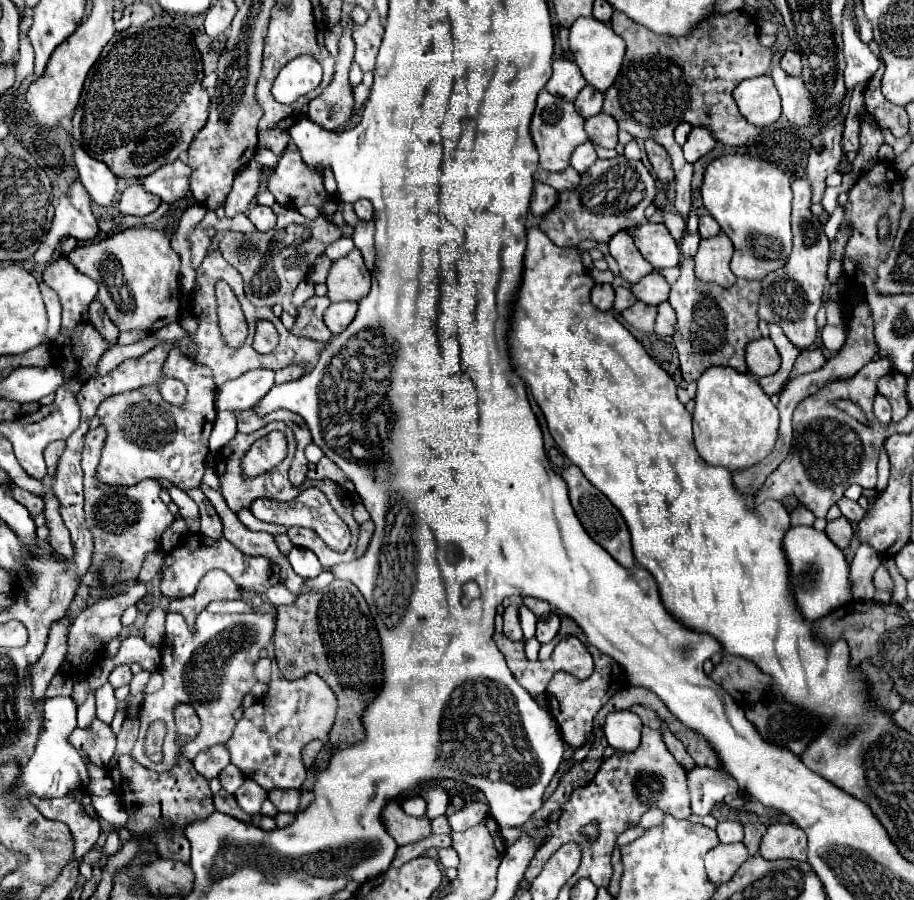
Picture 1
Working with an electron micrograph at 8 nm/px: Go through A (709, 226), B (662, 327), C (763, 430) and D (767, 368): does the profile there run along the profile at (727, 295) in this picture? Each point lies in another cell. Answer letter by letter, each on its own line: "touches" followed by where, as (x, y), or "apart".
A: apart
B: touches (676, 316)
C: touches (710, 367)
D: touches (752, 341)

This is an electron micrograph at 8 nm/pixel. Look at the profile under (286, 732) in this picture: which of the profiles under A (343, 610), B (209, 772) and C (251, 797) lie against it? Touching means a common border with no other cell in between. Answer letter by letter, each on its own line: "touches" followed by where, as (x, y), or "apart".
A: touches (323, 681)
B: touches (228, 752)
C: touches (257, 783)

